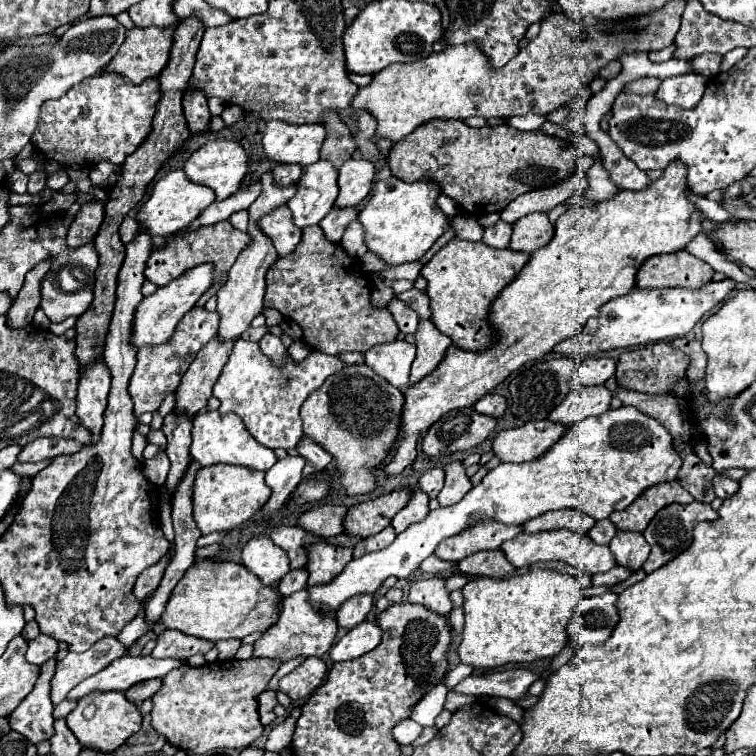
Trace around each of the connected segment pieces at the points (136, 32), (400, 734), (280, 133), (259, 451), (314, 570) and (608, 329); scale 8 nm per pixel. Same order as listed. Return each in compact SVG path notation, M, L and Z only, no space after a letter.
M132 28L118 54L102 68L102 72L120 74L132 84L142 84L142 80L158 76L168 62L172 34L174 28Z
M410 718L400 720L400 722L392 728L392 736L394 736L394 740L396 740L398 744L412 744L412 742L418 738L420 732L422 732L422 726L416 724L416 722L410 720Z
M270 120L264 130L264 150L270 160L308 166L314 164L320 156L322 142L326 138L326 130L322 124L278 124Z
M218 410L194 416L190 454L202 466L240 464L240 466L248 466L248 468L254 468L254 470L268 470L278 460L274 450L256 442L256 438L246 430L242 420L238 420L236 416L230 416L230 414L220 414Z
M318 542L308 548L308 556L308 586L316 586L322 582L330 582L334 576L342 572L344 564L352 560L352 548Z
M734 280L704 284L698 290L690 288L664 288L664 290L634 290L606 302L600 316L590 318L586 326L554 346L556 354L596 354L612 348L626 348L686 336L696 322L722 302L734 288Z

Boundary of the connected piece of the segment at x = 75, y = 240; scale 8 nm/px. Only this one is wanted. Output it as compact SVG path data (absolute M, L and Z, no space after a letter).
M100 200L82 204L82 208L74 216L74 220L68 228L68 234L66 234L68 248L80 248L80 246L92 242L102 224L102 218L104 218L104 204Z

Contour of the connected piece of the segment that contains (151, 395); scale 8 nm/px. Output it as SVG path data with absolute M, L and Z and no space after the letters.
M194 306L190 312L184 314L184 318L178 322L172 338L166 344L158 346L142 346L138 348L138 362L134 368L134 374L128 384L128 392L134 400L134 414L140 416L144 412L154 412L160 408L166 394L174 392L180 384L180 378L196 358L198 350L218 332L218 312L206 310L204 306Z

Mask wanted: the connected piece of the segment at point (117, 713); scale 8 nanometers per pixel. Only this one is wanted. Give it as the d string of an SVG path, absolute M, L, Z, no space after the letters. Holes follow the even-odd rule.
M96 692L94 696L84 696L80 698L78 706L66 716L68 728L74 732L82 748L92 748L98 752L114 752L118 746L122 746L132 734L140 730L142 716L136 708L136 704L128 702L124 692ZM86 708L92 708L90 716Z

